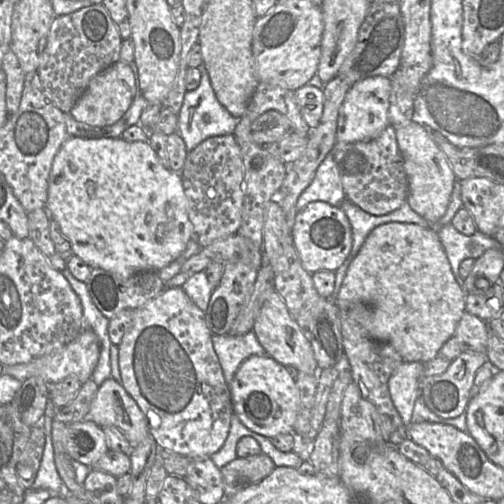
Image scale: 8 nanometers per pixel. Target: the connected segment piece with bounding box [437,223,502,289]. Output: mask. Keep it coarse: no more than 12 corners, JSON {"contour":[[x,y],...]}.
{"contour":[[451,223],[437,234],[454,278],[465,258],[479,256],[484,246],[502,248],[494,237],[478,230],[467,236]]}

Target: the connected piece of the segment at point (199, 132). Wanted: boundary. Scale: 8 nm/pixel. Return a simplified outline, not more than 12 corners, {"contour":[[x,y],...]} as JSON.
{"contour":[[206,69],[186,91],[176,131],[188,152],[233,134],[238,120],[217,100]]}

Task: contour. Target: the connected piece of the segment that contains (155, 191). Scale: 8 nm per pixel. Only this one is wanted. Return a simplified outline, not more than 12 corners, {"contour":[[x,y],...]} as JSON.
{"contour":[[68,137],[45,209],[122,279],[192,234],[148,141]]}

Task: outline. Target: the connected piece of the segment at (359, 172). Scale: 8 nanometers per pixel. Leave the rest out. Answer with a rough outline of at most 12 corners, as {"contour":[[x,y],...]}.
{"contour":[[392,125],[336,143],[345,197],[382,216],[406,201]]}

